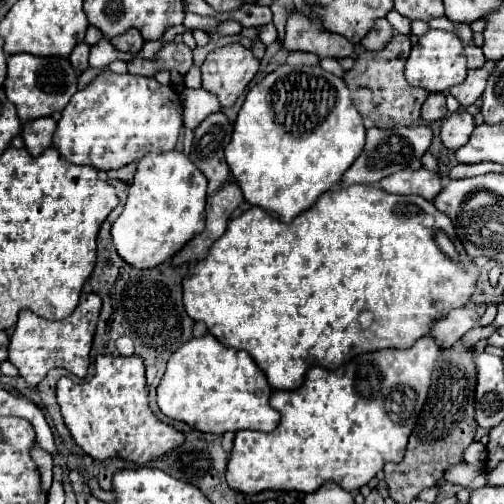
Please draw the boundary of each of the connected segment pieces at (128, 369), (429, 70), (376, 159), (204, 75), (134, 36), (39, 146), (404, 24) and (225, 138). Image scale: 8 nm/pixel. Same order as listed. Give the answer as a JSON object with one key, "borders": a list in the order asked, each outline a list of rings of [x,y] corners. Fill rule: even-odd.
{"borders":[[[[99,355],[97,373],[89,383],[75,383],[69,377],[63,377],[57,383],[57,401],[73,441],[95,461],[121,457],[125,461],[145,465],[167,451],[177,449],[185,441],[181,431],[159,421],[149,409],[145,365],[137,355]]],[[[431,29],[423,37],[419,37],[419,43],[411,49],[411,57],[405,65],[405,79],[413,87],[423,87],[429,93],[443,93],[453,85],[463,83],[467,77],[467,63],[463,55],[461,39],[455,33]]],[[[417,125],[417,127],[393,127],[393,129],[379,129],[371,127],[367,129],[367,143],[363,147],[363,153],[355,159],[355,163],[347,169],[347,173],[341,179],[341,185],[375,185],[383,177],[393,175],[401,169],[419,169],[421,167],[421,157],[431,145],[433,131],[427,125]]],[[[231,43],[207,55],[201,65],[201,87],[213,93],[221,107],[231,107],[257,71],[259,59],[255,59],[241,43]]],[[[131,29],[131,31],[111,39],[111,45],[119,51],[125,51],[125,53],[139,53],[141,47],[143,47],[143,37],[139,35],[139,31]]],[[[51,117],[35,119],[35,121],[23,125],[21,137],[23,137],[25,147],[31,157],[39,157],[47,147],[51,147],[55,127],[57,127],[57,123]]],[[[391,11],[391,13],[387,15],[387,21],[389,21],[399,33],[403,33],[403,35],[411,35],[411,19],[405,19],[405,17],[399,15],[397,11]]],[[[217,111],[209,115],[197,129],[191,147],[189,159],[199,167],[199,171],[207,177],[209,189],[207,193],[219,191],[225,183],[229,183],[229,167],[223,157],[223,149],[229,143],[233,133],[233,125],[229,119]]]]}

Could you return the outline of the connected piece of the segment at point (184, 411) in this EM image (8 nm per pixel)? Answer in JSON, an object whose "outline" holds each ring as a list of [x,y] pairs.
{"outline":[[[213,335],[187,341],[167,361],[167,371],[157,387],[157,405],[163,415],[183,421],[203,433],[237,433],[239,429],[273,431],[279,413],[269,405],[271,387],[263,371],[243,349],[221,345]]]}

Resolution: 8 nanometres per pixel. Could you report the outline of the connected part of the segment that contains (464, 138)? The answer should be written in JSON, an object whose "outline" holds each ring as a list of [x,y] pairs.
{"outline":[[[467,111],[453,113],[449,119],[443,119],[441,141],[447,149],[455,151],[469,141],[473,129],[475,129],[475,121],[473,121],[471,113],[467,113]]]}

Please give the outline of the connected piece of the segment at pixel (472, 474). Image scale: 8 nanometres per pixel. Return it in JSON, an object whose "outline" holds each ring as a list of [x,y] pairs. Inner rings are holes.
{"outline":[[[463,463],[461,467],[451,467],[451,471],[445,473],[445,479],[455,483],[455,485],[461,485],[461,487],[469,487],[471,491],[477,489],[477,487],[483,487],[487,485],[487,479],[485,479],[485,471],[475,467],[475,465],[467,465]]]}

